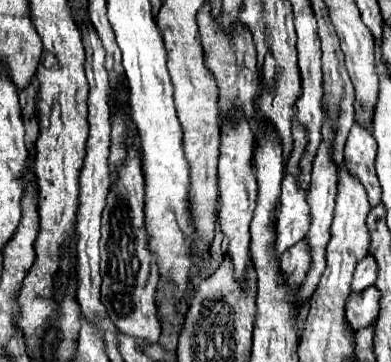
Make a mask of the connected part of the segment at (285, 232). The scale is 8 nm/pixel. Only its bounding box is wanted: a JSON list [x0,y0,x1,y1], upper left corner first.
[276,175,310,257]

